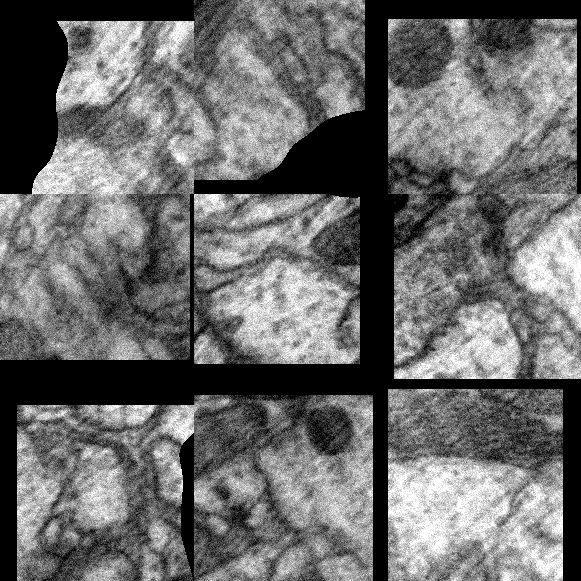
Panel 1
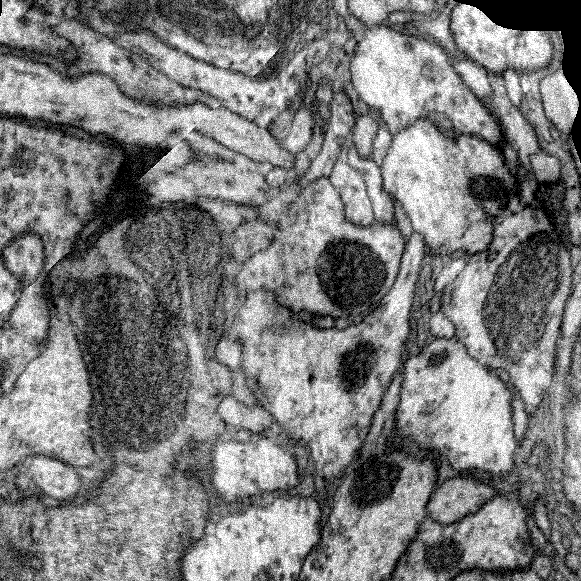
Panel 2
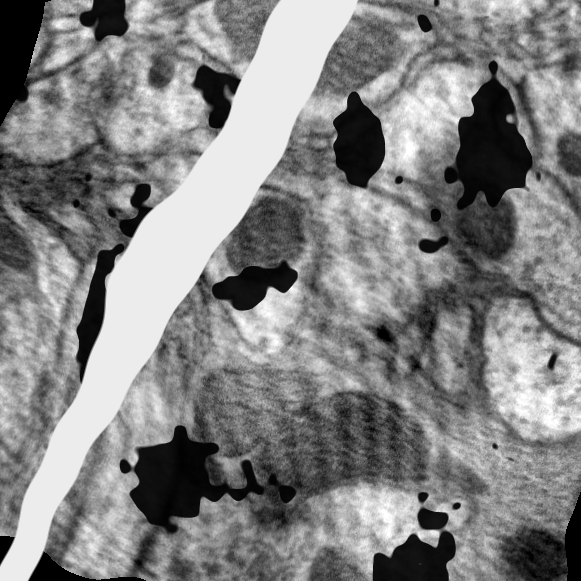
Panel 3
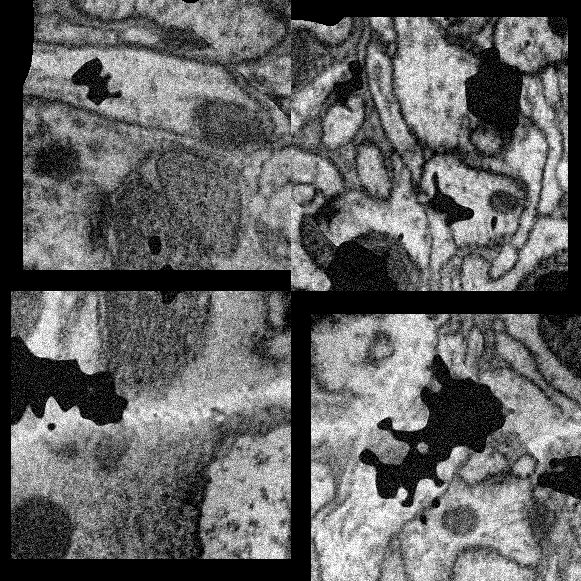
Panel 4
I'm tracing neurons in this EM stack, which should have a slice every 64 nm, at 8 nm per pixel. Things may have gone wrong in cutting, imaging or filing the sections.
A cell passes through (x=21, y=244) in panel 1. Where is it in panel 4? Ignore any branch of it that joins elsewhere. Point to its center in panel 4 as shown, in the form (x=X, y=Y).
(x=301, y=194)

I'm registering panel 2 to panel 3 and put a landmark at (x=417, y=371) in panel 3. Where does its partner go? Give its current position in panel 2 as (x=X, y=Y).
(x=232, y=429)

